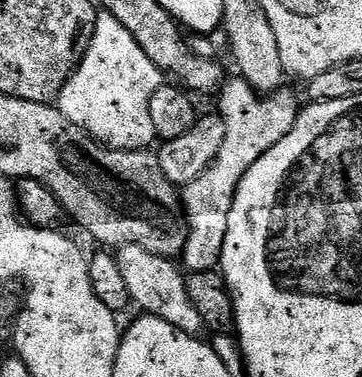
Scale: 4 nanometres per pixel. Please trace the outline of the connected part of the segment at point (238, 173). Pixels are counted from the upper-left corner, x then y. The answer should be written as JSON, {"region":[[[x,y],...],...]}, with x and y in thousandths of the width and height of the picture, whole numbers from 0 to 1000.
{"region":[[[646,202],[599,252],[597,302],[619,329],[619,382],[608,382],[608,403],[577,446],[550,472],[522,483],[497,515],[514,594],[525,607],[514,655],[497,679],[500,703],[517,719],[575,721],[605,714],[619,626],[630,626],[630,562],[641,562],[646,512],[663,477],[674,477],[674,456],[685,456],[685,446],[696,446],[696,435],[707,435],[707,424],[718,424],[740,393],[773,382],[773,371],[807,350],[823,316],[823,260],[790,236],[771,233],[727,255],[699,239],[666,202]]]}

